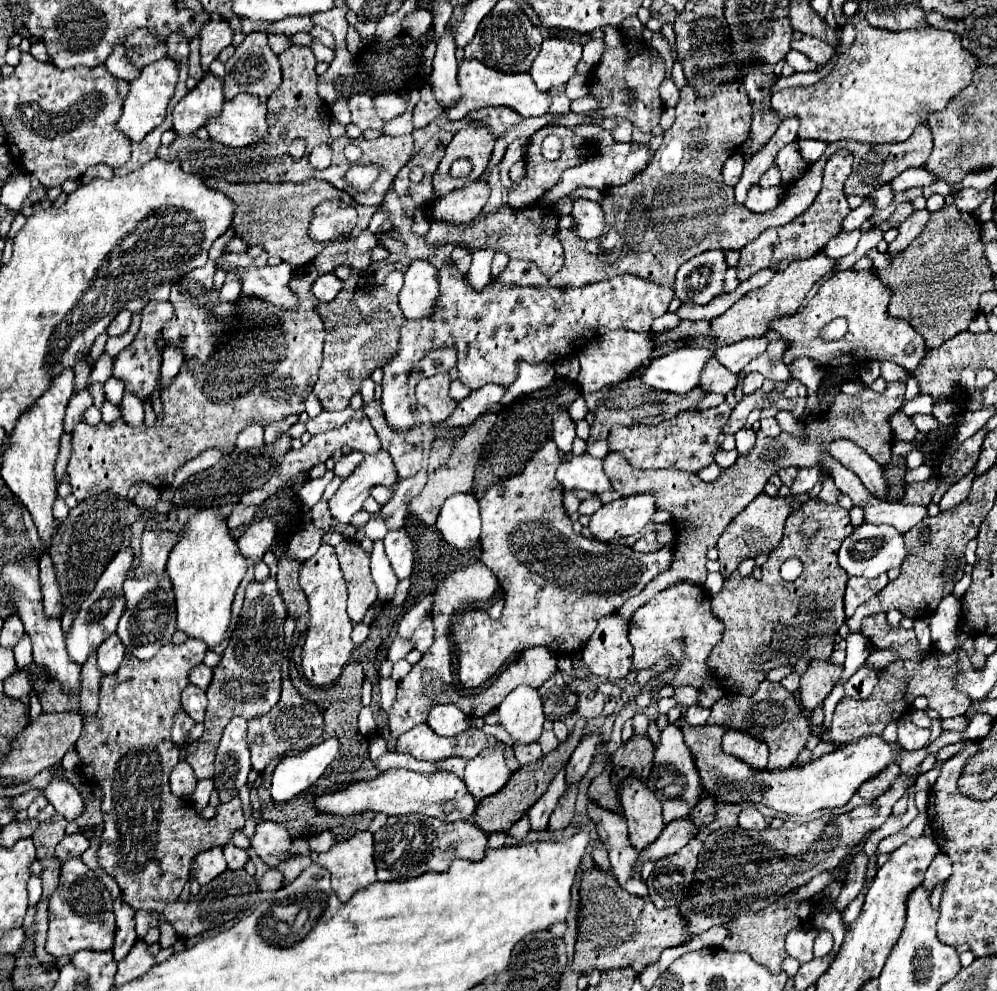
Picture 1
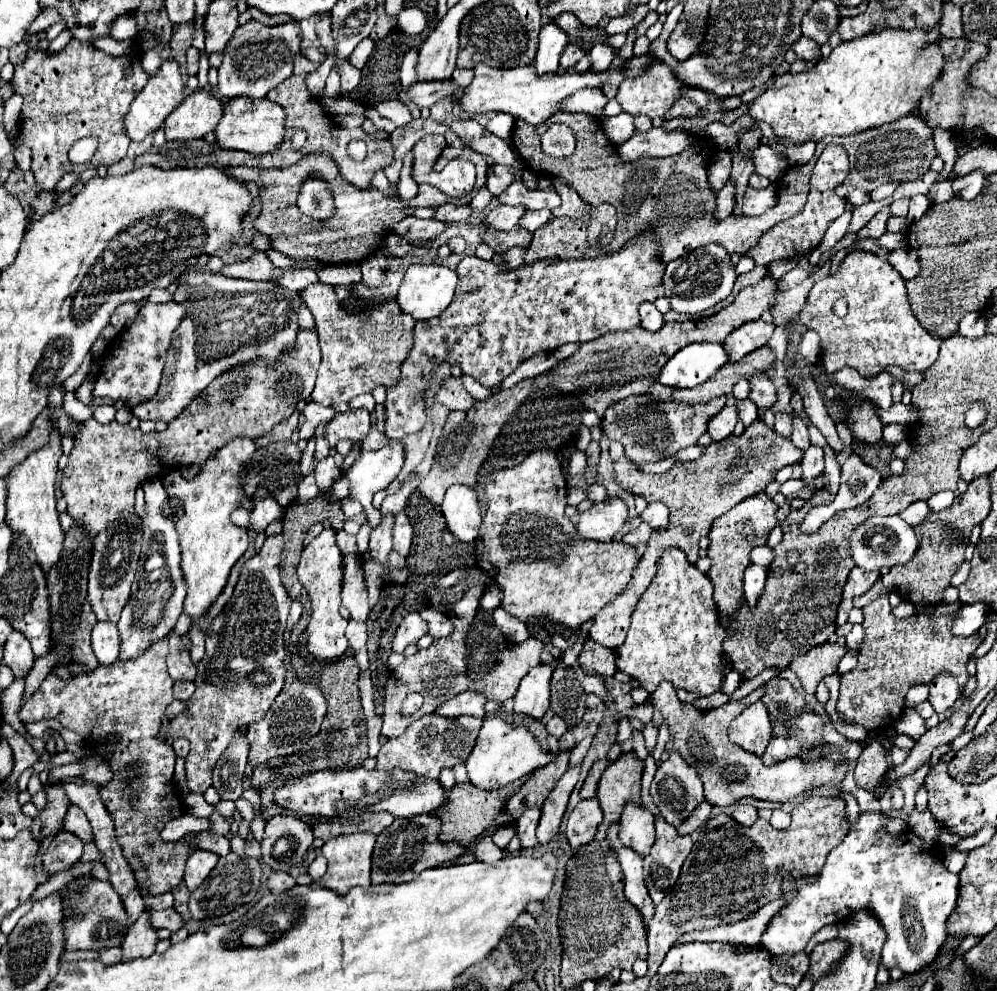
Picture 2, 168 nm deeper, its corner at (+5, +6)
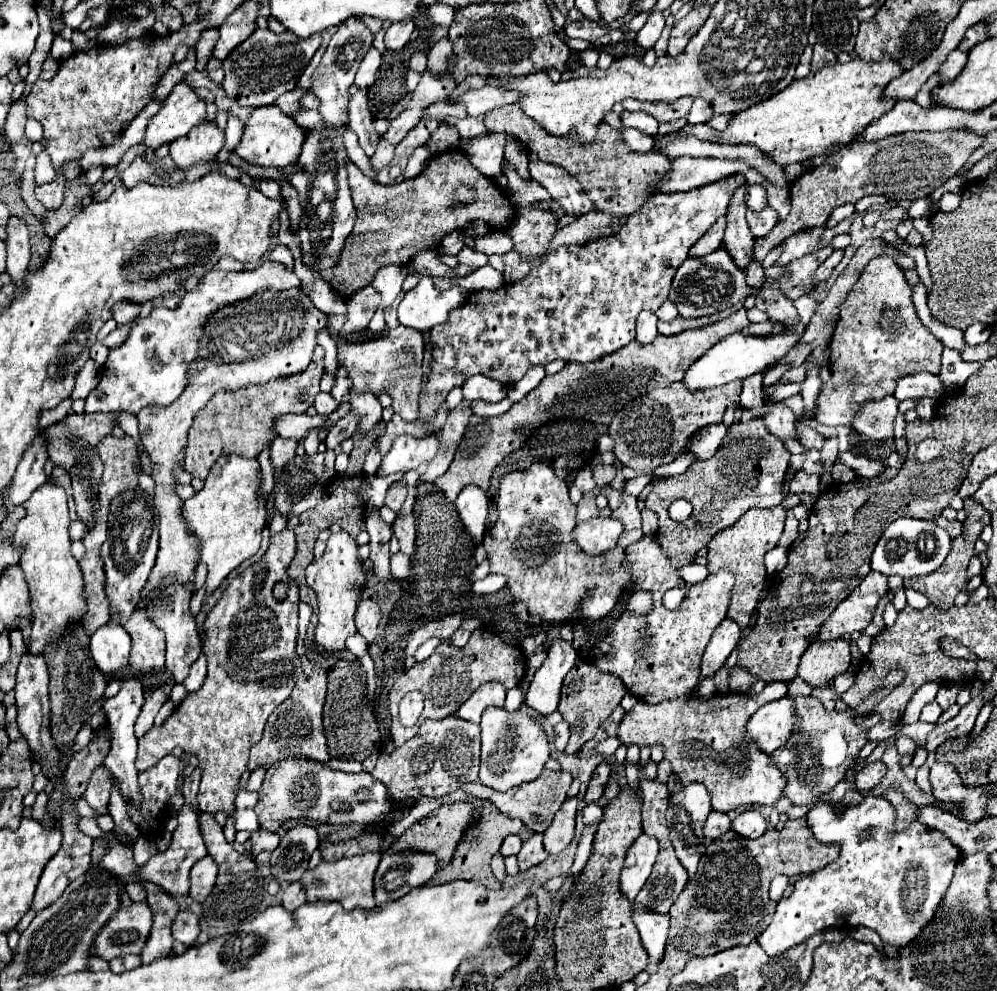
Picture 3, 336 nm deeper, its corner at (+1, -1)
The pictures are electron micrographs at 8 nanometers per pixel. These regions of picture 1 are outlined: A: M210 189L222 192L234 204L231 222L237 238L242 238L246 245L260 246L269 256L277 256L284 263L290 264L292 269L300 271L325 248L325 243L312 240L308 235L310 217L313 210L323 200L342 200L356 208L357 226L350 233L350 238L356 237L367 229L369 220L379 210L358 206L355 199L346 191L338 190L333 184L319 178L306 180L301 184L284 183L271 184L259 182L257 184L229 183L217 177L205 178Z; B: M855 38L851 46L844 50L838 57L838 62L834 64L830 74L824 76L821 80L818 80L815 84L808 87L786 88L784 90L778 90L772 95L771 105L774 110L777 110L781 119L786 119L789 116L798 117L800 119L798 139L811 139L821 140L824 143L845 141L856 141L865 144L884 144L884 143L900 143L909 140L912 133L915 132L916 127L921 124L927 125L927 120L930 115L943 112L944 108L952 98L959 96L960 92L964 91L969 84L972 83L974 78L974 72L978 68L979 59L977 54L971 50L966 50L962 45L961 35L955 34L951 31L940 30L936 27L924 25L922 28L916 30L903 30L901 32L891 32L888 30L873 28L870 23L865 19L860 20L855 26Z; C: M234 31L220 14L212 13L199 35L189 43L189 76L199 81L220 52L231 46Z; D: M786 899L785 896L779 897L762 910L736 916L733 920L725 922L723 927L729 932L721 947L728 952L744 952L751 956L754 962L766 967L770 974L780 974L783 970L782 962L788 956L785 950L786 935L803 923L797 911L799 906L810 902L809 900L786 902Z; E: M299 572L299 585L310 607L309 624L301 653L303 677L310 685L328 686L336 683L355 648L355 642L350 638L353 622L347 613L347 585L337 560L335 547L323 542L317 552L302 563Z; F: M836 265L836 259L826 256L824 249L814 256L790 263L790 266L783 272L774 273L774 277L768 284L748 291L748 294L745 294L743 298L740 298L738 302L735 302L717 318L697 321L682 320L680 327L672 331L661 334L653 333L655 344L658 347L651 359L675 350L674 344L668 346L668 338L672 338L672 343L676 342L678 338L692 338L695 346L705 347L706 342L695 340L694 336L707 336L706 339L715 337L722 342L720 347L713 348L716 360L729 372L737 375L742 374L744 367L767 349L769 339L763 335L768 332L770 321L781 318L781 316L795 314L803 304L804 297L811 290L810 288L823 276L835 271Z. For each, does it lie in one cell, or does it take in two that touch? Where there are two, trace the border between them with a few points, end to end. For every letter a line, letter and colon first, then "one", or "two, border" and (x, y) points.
A: one
B: one
C: two, border (198, 36), (200, 64), (205, 72)
D: one
E: one
F: two, border (762, 335), (746, 337), (725, 345), (721, 344)

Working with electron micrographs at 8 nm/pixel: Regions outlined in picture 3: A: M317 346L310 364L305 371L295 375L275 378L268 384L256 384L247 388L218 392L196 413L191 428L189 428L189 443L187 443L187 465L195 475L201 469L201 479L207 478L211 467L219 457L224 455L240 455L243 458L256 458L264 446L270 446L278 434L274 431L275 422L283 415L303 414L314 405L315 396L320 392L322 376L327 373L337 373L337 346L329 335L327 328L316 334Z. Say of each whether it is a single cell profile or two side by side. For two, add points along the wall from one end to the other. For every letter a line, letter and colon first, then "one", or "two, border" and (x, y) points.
A: two, border (317, 345), (320, 346), (324, 353), (323, 367), (326, 371)

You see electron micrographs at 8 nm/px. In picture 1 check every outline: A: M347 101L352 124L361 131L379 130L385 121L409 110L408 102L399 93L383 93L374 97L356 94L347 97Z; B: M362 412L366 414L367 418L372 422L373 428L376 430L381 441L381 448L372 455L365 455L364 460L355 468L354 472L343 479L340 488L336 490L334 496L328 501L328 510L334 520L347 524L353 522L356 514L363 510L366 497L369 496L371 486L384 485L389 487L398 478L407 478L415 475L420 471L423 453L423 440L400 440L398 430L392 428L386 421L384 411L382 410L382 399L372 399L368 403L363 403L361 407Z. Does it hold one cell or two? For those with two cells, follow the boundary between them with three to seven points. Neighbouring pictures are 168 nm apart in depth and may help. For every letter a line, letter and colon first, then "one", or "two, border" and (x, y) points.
A: two, border (372, 97), (373, 110), (384, 121)
B: two, border (381, 447), (391, 458), (398, 477)

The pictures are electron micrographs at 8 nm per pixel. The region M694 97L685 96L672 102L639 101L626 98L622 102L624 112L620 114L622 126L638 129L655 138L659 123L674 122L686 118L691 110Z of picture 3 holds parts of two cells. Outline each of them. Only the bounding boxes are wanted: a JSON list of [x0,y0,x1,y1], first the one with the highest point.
[[622,96,694,123],[619,110,659,138]]

